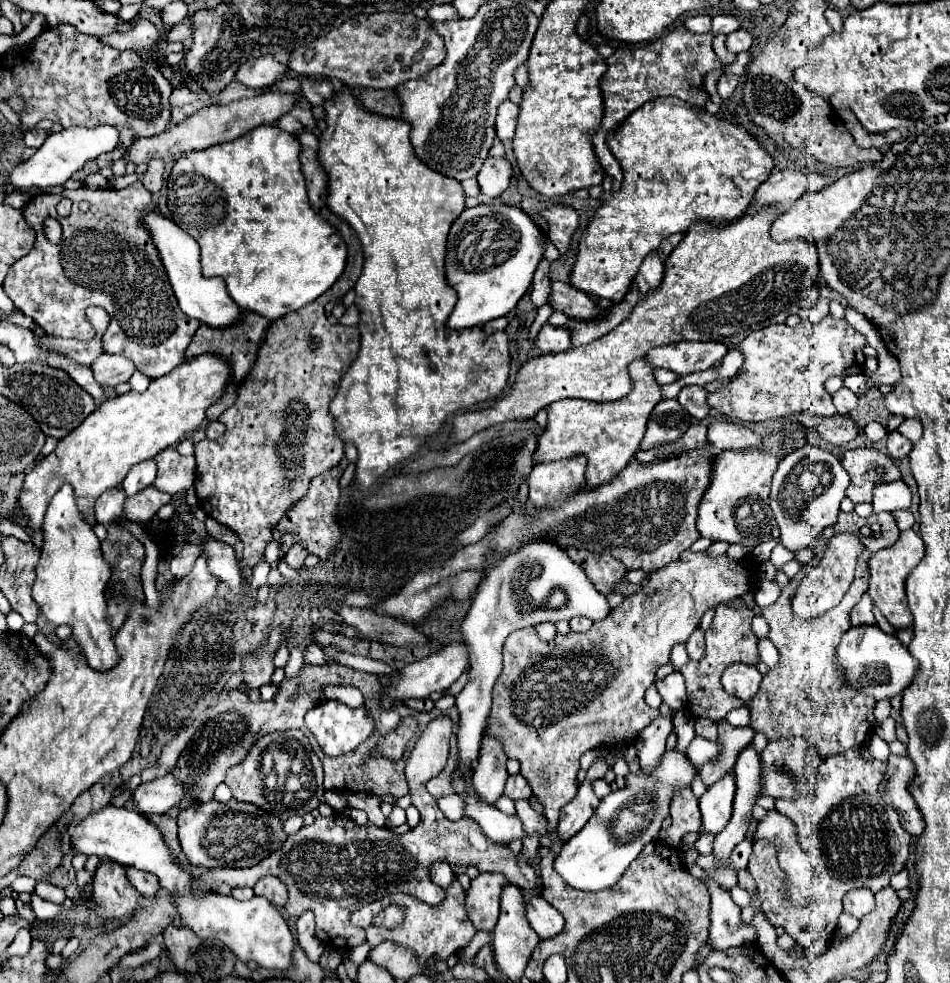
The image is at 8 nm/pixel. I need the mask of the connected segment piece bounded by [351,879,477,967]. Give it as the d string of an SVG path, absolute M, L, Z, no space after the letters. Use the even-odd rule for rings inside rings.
M457 879L451 881L451 885L447 887L445 891L445 899L439 903L439 905L427 905L419 899L413 899L411 895L407 893L397 893L397 895L389 895L389 897L383 897L379 901L373 901L369 903L367 907L361 907L357 911L351 913L351 921L353 925L361 925L365 927L367 931L367 941L371 947L379 945L381 941L395 941L395 943L401 943L403 947L409 947L415 951L415 955L419 957L419 963L425 967L427 959L429 957L439 957L439 959L447 959L449 955L453 955L455 951L461 951L469 945L469 941L473 939L473 935L477 933L473 923L469 921L467 917L467 911L465 911L465 891L461 887L461 883ZM397 903L399 907L405 907L405 923L401 923L401 927L393 927L393 929L383 929L383 927L373 927L371 925L371 919L383 911L387 905L393 905Z

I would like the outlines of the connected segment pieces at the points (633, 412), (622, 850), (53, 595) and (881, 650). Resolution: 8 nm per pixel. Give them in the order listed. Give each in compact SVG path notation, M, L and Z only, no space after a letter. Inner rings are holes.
M645 359L633 361L629 365L629 373L633 377L633 389L623 399L611 403L561 399L547 407L547 427L545 433L537 439L537 455L533 455L533 461L547 463L583 455L587 459L587 489L609 483L639 449L639 443L647 429L649 413L661 401L659 383L653 377L653 367Z
M667 749L657 771L653 775L641 771L639 775L629 773L627 789L619 789L601 799L593 819L567 843L563 843L561 853L553 861L553 869L561 879L581 891L603 891L613 887L631 861L641 853L641 849L655 841L661 831L661 821L669 815L669 801L675 787L691 785L695 767L677 749Z
M63 485L51 499L43 523L43 549L37 563L37 579L33 585L33 599L41 613L53 625L69 625L75 643L81 647L87 663L95 671L111 671L117 665L117 651L113 643L113 627L107 621L105 585L113 569L103 559L101 541L83 521L77 509L73 487Z
M877 625L851 627L837 645L837 673L845 685L861 691L873 699L891 699L901 693L913 681L917 673L917 661L909 655L893 635L883 633Z

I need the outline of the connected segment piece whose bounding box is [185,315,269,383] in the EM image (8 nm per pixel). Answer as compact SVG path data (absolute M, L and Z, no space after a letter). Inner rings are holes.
M243 315L241 323L227 327L227 329L211 329L207 325L201 325L197 329L189 349L185 351L185 357L193 359L203 353L217 353L219 357L223 357L231 365L231 383L241 383L257 359L255 351L251 351L251 349L261 345L261 339L265 337L267 327L269 327L269 321L265 317L255 317L255 315Z

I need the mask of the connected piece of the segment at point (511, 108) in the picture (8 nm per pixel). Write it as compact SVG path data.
M511 101L501 103L501 107L497 109L497 119L495 119L495 131L497 131L499 141L513 139L517 115L519 115L519 107L515 103L511 103Z

